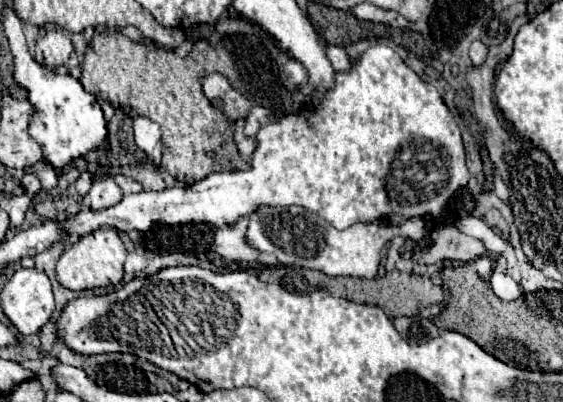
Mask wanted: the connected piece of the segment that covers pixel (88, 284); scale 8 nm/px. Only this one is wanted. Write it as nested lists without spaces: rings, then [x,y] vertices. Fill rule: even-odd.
[[[97,230],[95,234],[87,234],[87,238],[79,238],[63,250],[55,268],[57,282],[69,290],[117,286],[123,278],[125,254],[127,250],[115,230]]]

